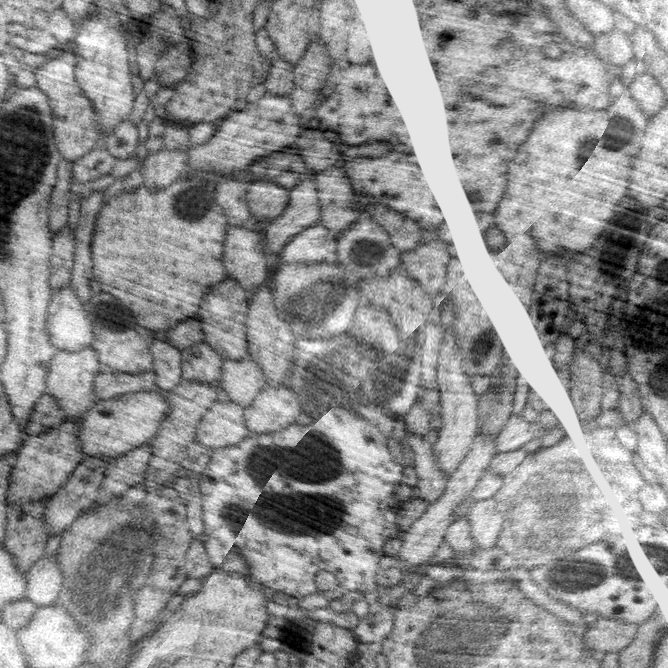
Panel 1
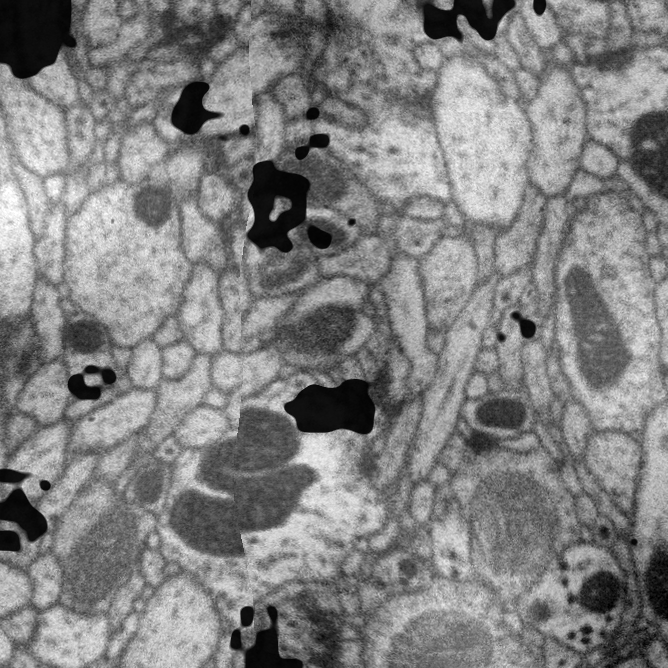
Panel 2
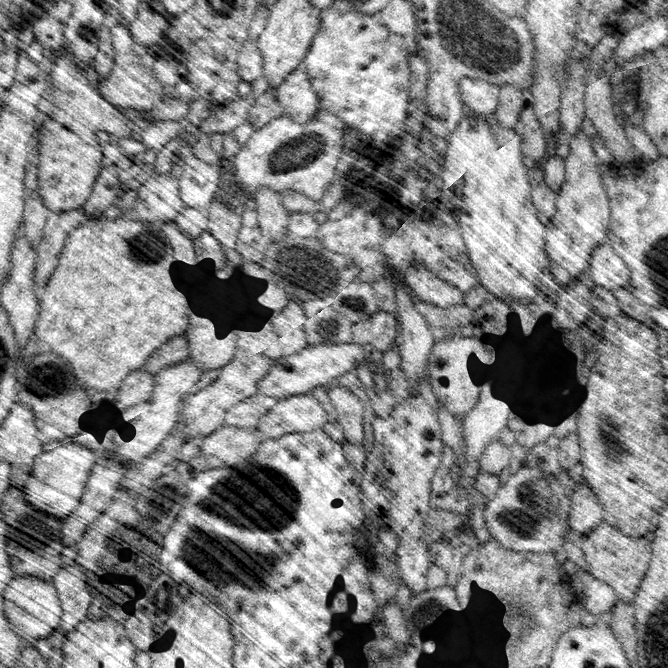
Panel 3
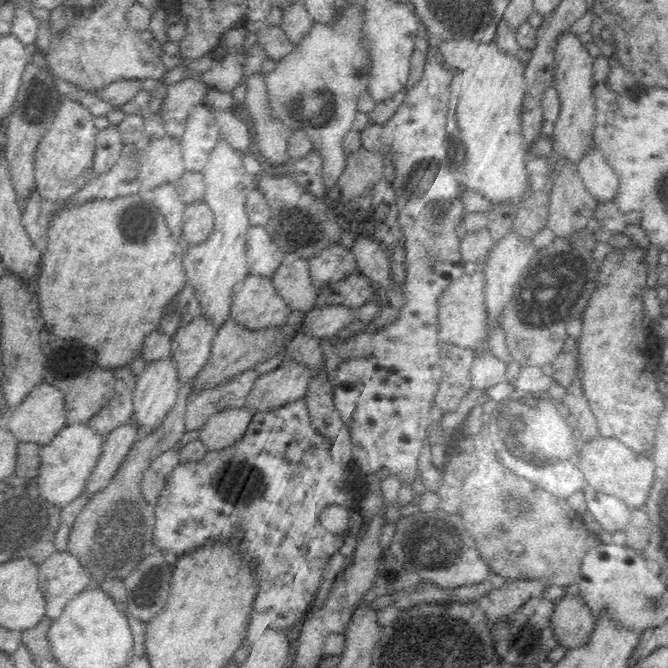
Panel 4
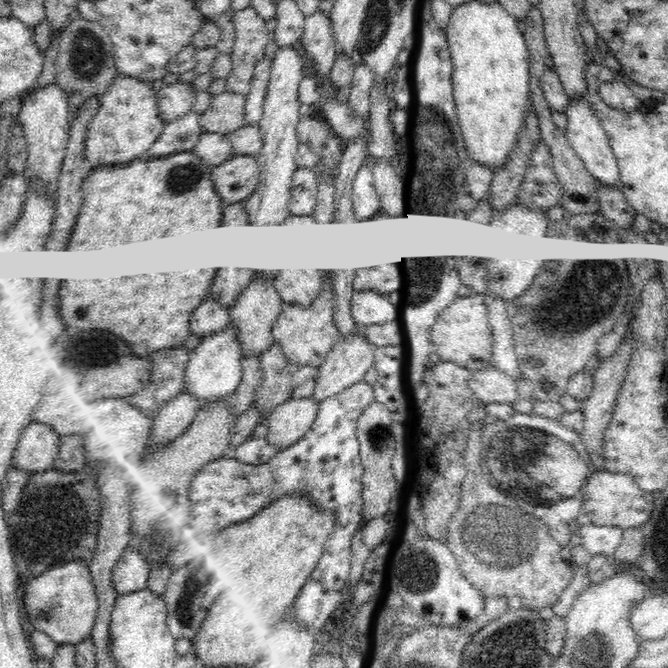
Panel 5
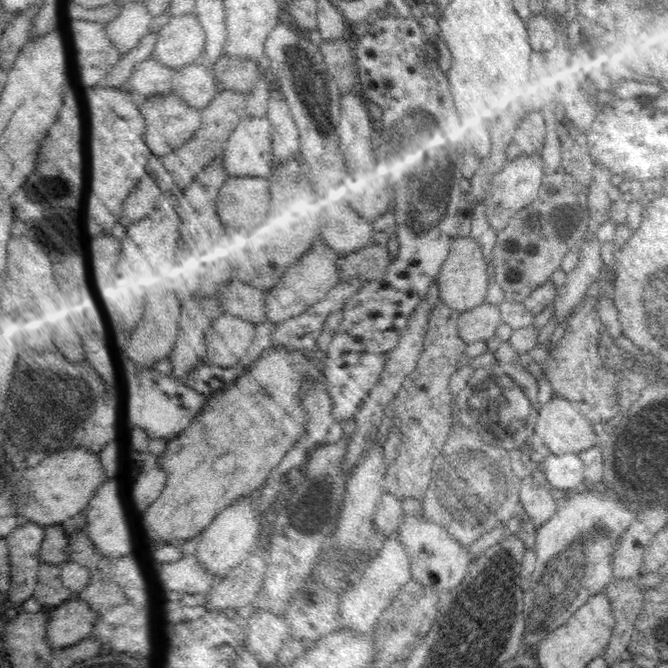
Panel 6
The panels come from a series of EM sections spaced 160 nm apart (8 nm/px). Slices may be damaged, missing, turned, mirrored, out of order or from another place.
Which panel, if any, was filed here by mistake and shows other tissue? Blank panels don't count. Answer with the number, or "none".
none

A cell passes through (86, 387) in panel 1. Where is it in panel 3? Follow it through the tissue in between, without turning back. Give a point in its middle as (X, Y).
(18, 443)

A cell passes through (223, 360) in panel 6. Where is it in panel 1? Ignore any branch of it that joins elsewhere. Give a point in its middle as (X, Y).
(227, 424)

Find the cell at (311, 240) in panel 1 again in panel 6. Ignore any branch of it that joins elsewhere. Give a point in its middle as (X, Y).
(248, 152)

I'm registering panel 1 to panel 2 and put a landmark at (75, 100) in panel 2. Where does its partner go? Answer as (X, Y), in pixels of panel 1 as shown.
(136, 98)

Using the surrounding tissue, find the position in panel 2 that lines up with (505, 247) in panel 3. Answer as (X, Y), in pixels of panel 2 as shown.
(488, 143)

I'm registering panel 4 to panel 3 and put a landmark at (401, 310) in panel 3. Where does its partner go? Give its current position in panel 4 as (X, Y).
(377, 284)

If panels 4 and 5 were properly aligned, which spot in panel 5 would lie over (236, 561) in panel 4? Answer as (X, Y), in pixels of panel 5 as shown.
(267, 562)

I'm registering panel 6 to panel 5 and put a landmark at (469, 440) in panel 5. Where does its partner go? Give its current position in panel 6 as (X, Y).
(447, 390)

